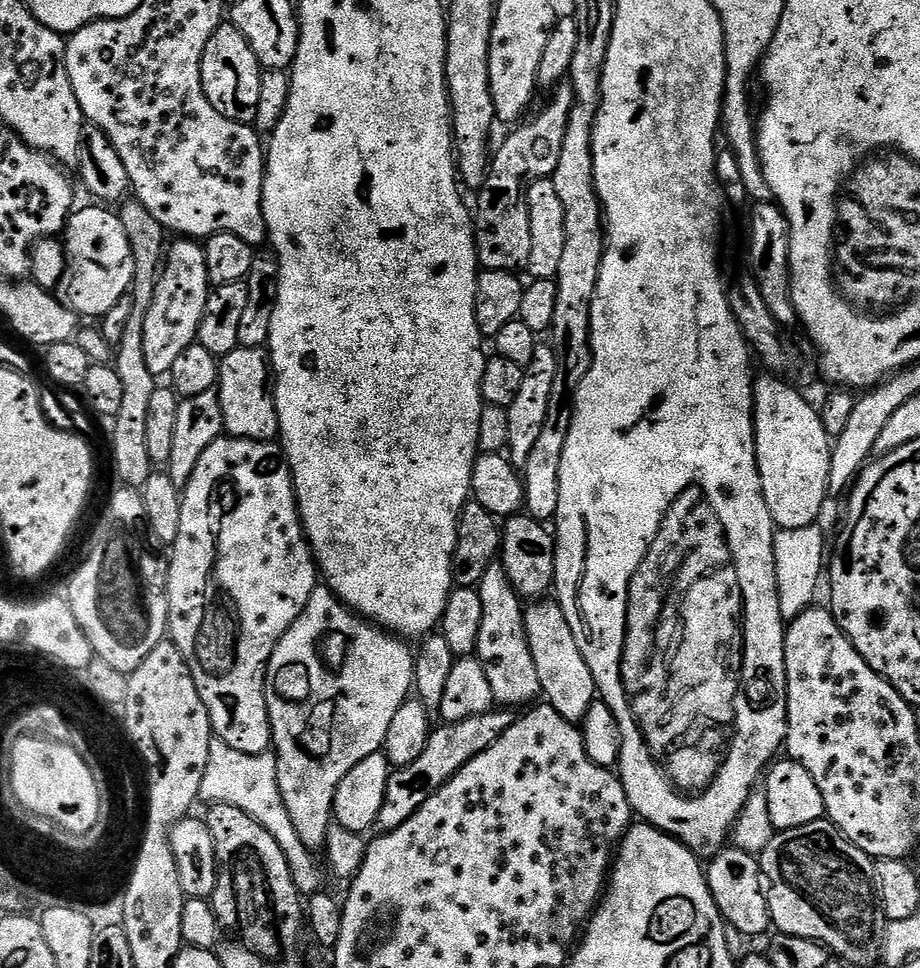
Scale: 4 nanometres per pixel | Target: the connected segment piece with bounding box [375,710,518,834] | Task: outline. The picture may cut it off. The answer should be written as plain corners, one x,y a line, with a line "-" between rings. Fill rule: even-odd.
493,710
474,718
462,718
453,724
444,722
433,727
424,753
414,762
404,768
396,768
389,775
388,793
382,810
378,812
375,831
383,834
398,830
398,826
407,822
435,792
442,790
442,786
446,786
446,782
450,782
450,778
454,778
454,774
458,774
458,770
466,766
466,762
478,758
482,750
494,746
494,742
498,742
498,738
502,738
502,734
510,730
510,726
518,718
517,713
512,712
515,711

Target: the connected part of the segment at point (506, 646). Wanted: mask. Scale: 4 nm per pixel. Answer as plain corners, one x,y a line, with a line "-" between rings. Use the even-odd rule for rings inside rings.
499,562
486,570
480,579
478,591
482,598
482,630
478,630
475,659
480,661
482,670
486,670
486,682
490,682
490,690
494,690
497,705
531,705
531,700
535,696
539,697
541,691
538,669
534,666
534,654
530,654
530,642
526,638
525,605
514,590
510,578
506,578
506,570

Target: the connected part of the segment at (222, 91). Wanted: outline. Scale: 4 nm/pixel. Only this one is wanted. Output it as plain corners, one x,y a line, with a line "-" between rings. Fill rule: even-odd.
231,22
221,23
220,28
214,30
210,42
206,42
206,50
202,54
202,86
210,106
214,106
222,118
230,118
239,124
252,124
258,110
261,71
254,58
254,50
250,50
250,42
246,42

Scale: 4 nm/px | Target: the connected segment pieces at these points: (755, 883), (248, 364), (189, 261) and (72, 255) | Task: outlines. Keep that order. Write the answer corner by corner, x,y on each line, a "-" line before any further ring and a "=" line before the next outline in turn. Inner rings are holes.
735,846
725,847
707,861
706,875
714,902
729,929
737,928
744,936
760,936
767,928
773,927
766,885
760,875
757,857
=
237,346
219,361
218,391
224,430
239,440
275,441
280,435
280,423
276,413
274,376
270,371
270,357
264,348
=
180,238
175,242
177,244
173,248
171,245
167,249
162,271
156,281
153,304
145,318
142,348
150,374
155,378
167,377
178,354
197,343
210,291
203,243
192,238
=
107,207
84,208
73,211
68,217
67,225
62,233
62,239
68,253
68,270
66,276
66,289
68,297
66,303
77,317
96,316
103,318
107,312
114,310
123,296
129,295
132,279
136,273
136,263
130,250
130,238
126,238
126,230
122,230
122,222
115,211
107,212

